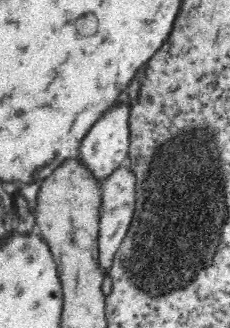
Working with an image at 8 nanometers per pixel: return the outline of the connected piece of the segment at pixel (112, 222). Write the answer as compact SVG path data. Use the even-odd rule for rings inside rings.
M128 166L120 167L111 172L110 176L107 176L100 183L101 216L98 220L96 243L98 243L98 267L104 274L108 274L118 246L124 240L130 226L130 220L134 217L136 203L136 191L134 190L136 190L136 177L128 169Z

